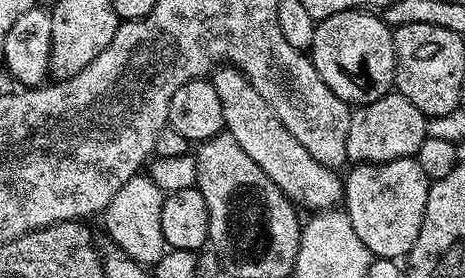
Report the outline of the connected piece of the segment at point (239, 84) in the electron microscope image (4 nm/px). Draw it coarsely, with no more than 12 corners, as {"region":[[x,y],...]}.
{"region":[[237,69],[211,74],[224,129],[297,206],[328,209],[341,174],[282,127]]}

